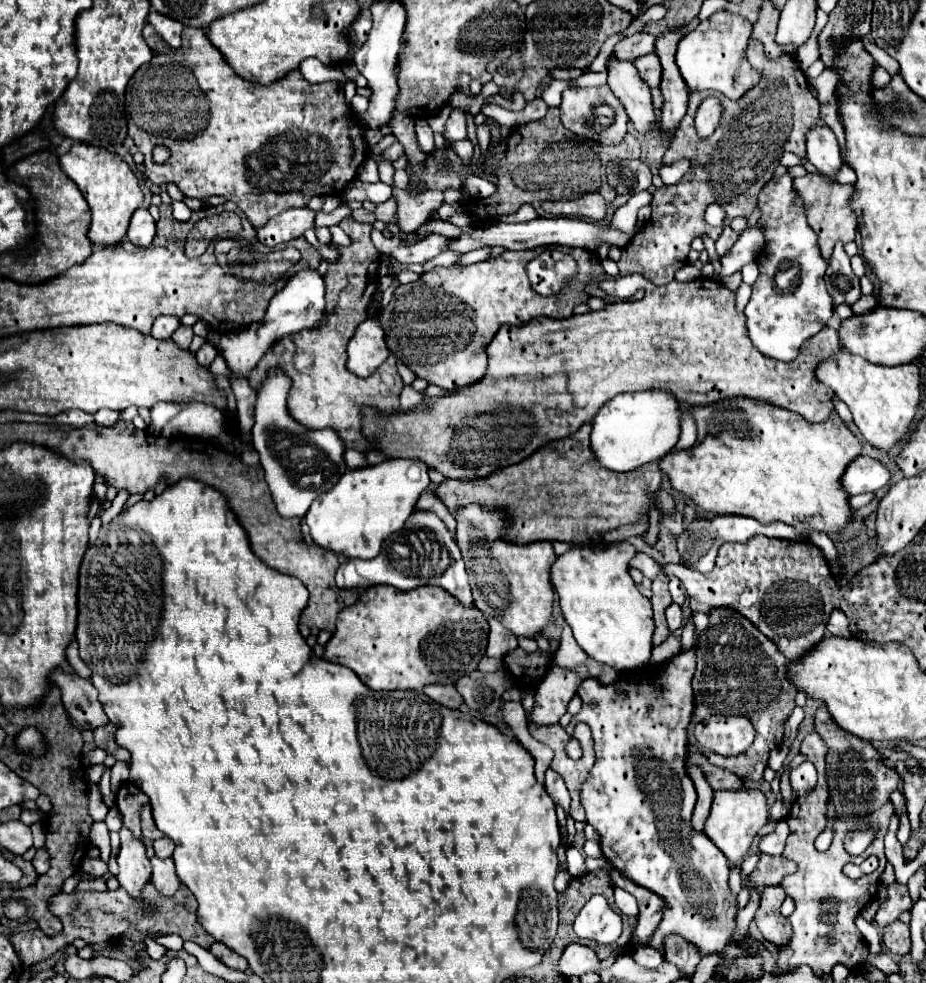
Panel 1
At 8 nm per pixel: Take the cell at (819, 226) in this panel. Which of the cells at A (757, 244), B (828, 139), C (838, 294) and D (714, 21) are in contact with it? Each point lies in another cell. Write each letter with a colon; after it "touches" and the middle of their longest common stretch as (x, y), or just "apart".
A: apart
B: touches (826, 177)
C: touches (833, 248)
D: apart

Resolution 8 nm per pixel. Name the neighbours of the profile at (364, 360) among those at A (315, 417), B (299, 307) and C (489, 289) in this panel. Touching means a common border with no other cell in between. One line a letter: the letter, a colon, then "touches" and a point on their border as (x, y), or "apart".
A: touches (347, 357)
B: apart
C: touches (384, 335)

